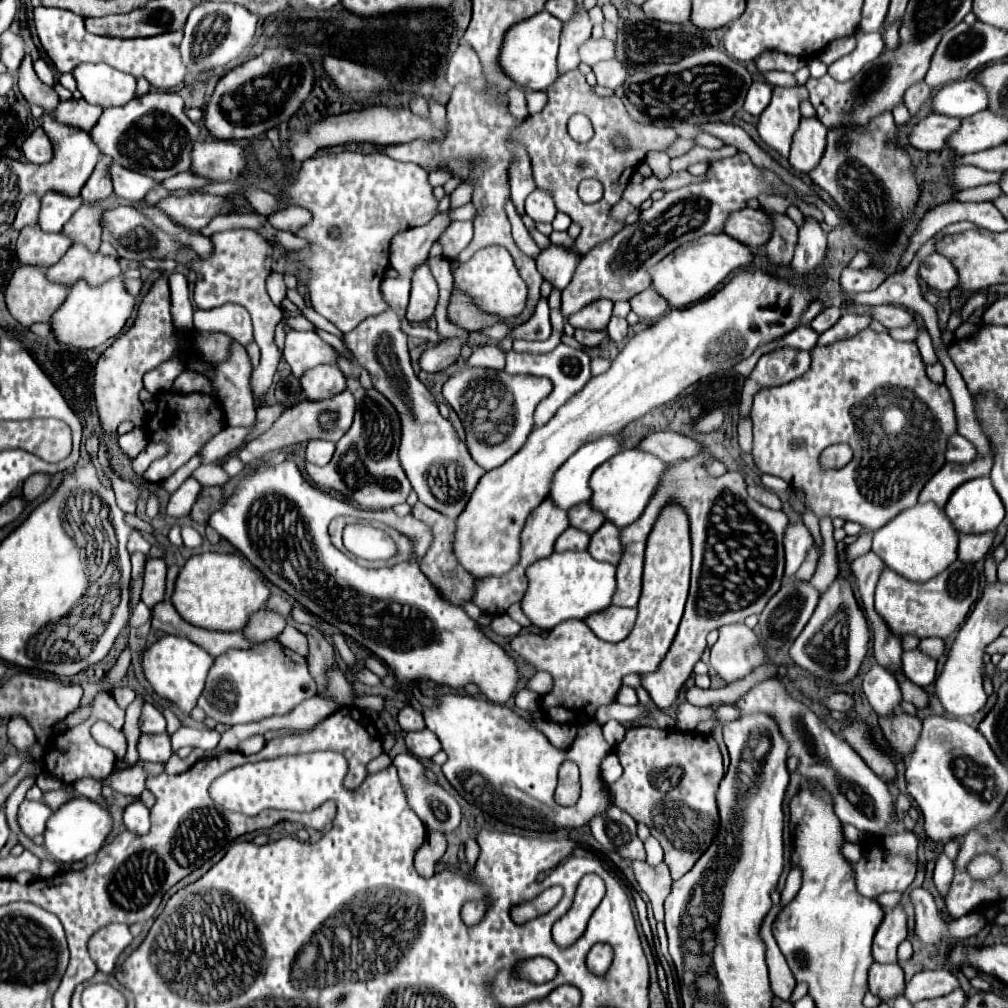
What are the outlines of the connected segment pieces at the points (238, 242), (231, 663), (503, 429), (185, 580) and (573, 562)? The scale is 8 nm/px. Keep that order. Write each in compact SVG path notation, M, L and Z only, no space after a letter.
M235 229L235 231L223 231L223 233L215 233L211 235L211 241L215 245L213 257L209 259L201 259L197 257L191 265L197 273L203 273L203 279L195 283L195 305L197 309L215 309L221 307L225 303L237 303L243 305L253 321L253 333L255 333L255 343L261 349L261 363L259 369L253 371L251 375L251 385L253 385L253 395L257 395L259 399L263 399L263 395L267 393L267 389L271 387L273 375L277 371L277 363L281 359L281 353L277 351L275 343L273 343L273 333L277 323L283 319L283 309L277 307L265 289L265 281L271 273L271 255L269 255L269 243L257 235L255 231L247 231L247 229Z
M265 641L257 643L255 649L229 649L229 653L217 657L197 705L217 723L239 725L261 721L271 715L285 715L315 693L315 681L307 671L307 659L285 649L277 641Z
M463 369L449 377L449 381L443 385L443 397L447 403L455 409L459 415L465 433L467 433L467 449L477 465L481 465L485 471L491 471L495 467L501 467L507 459L511 459L525 443L527 435L533 429L533 411L539 405L541 399L545 399L551 393L551 381L545 377L531 377L531 375L507 375L505 371L493 371L493 369Z
M201 553L193 555L183 565L171 601L177 613L197 627L217 631L241 631L249 623L249 617L257 613L257 609L265 607L269 597L271 591L263 583L259 571L243 557L229 553Z
M563 551L553 553L527 569L529 589L521 599L523 613L539 629L551 631L555 625L567 619L587 619L593 613L601 613L611 607L613 593L617 589L617 567L605 561L597 561L589 551Z

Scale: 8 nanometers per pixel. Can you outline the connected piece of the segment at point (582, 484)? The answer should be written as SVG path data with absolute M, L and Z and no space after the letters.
M617 431L617 433L609 433L605 437L597 437L589 443L585 443L575 455L571 455L563 465L561 469L555 473L553 481L551 481L551 499L561 507L561 509L571 509L573 505L579 505L581 501L589 501L591 499L591 487L589 487L589 477L591 473L605 461L609 461L615 453L619 453L625 445L625 431Z

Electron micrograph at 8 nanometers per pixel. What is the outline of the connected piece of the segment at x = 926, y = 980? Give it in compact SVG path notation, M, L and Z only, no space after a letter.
M947 969L937 971L921 971L917 973L905 987L905 997L915 1003L921 999L933 999L953 993L953 989L959 989L957 977Z

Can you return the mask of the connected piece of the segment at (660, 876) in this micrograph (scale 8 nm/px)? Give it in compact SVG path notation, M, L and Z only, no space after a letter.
M631 861L631 867L639 887L645 891L645 895L651 901L655 919L663 921L663 901L669 895L673 883L669 875L669 867L665 863L651 867L647 861Z

